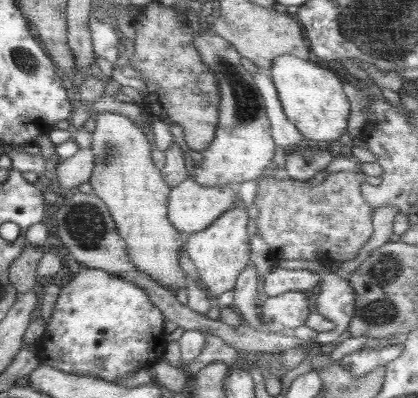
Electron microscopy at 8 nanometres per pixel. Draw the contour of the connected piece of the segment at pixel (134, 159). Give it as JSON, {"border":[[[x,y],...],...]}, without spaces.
{"border":[[[103,112],[96,117],[95,131],[92,133],[91,149],[95,160],[89,182],[93,193],[99,196],[114,218],[118,227],[118,234],[126,240],[130,259],[133,260],[139,272],[149,275],[161,286],[175,295],[177,287],[187,288],[185,275],[179,267],[179,253],[183,241],[179,237],[179,230],[171,225],[167,213],[167,203],[170,203],[169,187],[165,179],[161,179],[162,172],[153,165],[151,157],[151,143],[147,141],[145,133],[133,125],[133,121],[124,115],[113,112]]]}

